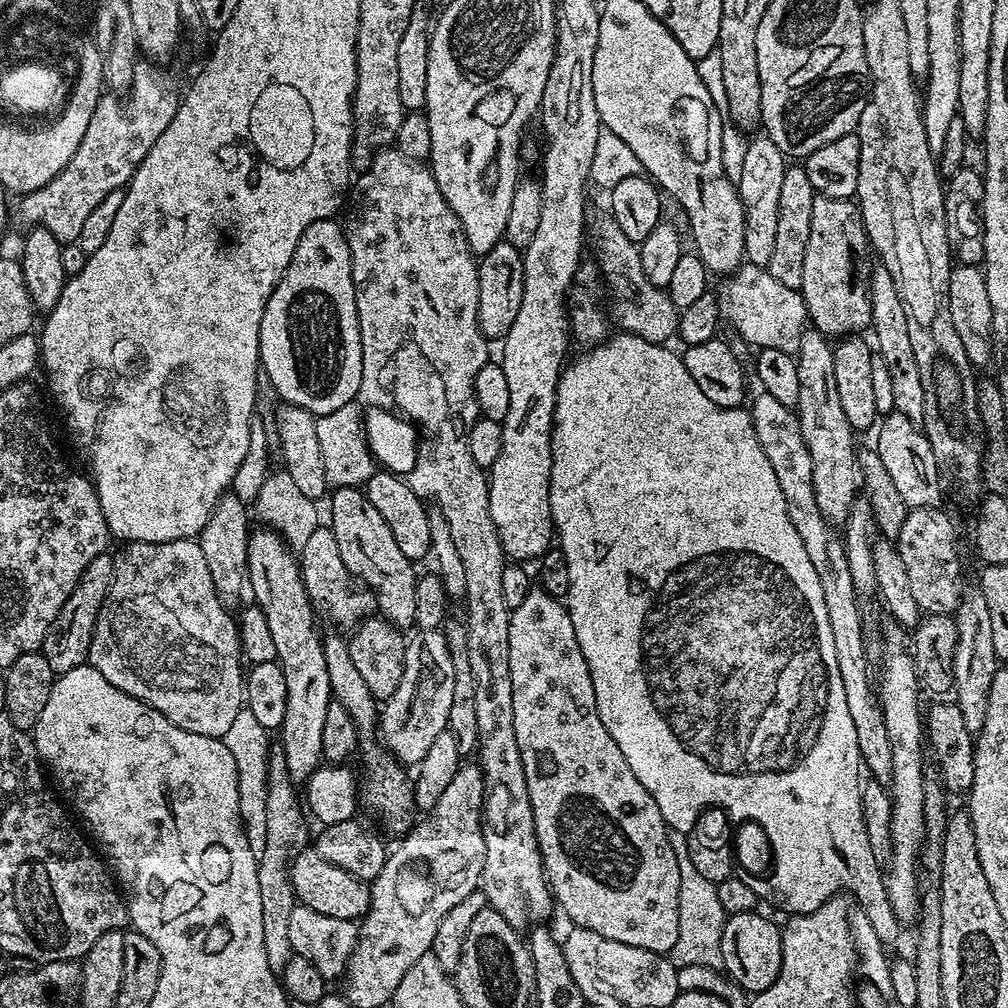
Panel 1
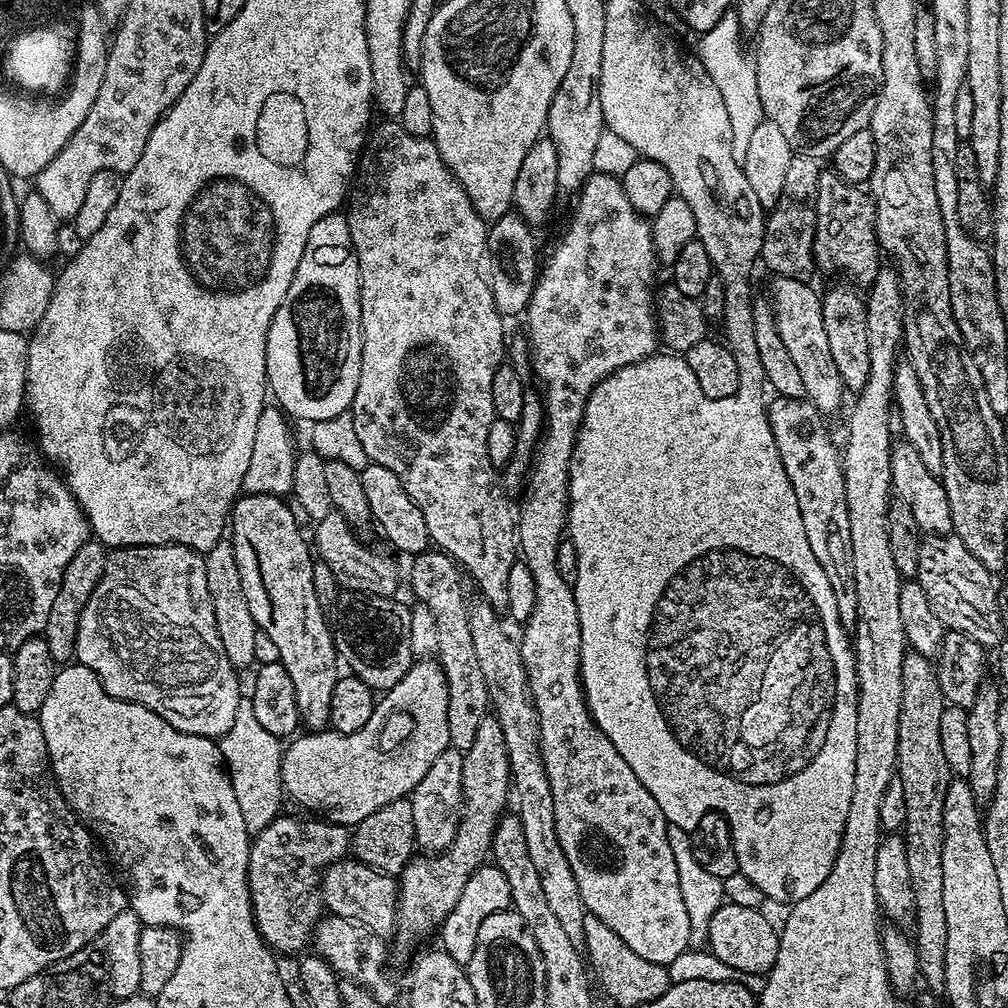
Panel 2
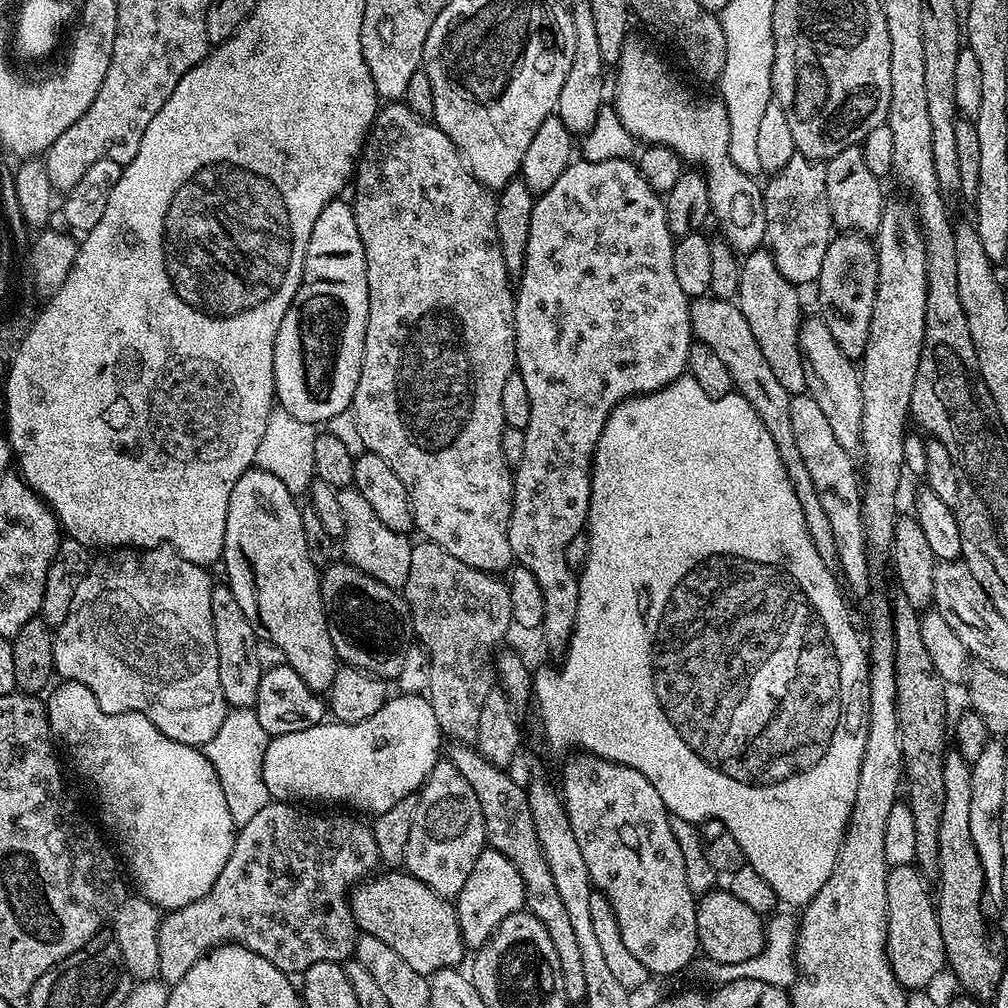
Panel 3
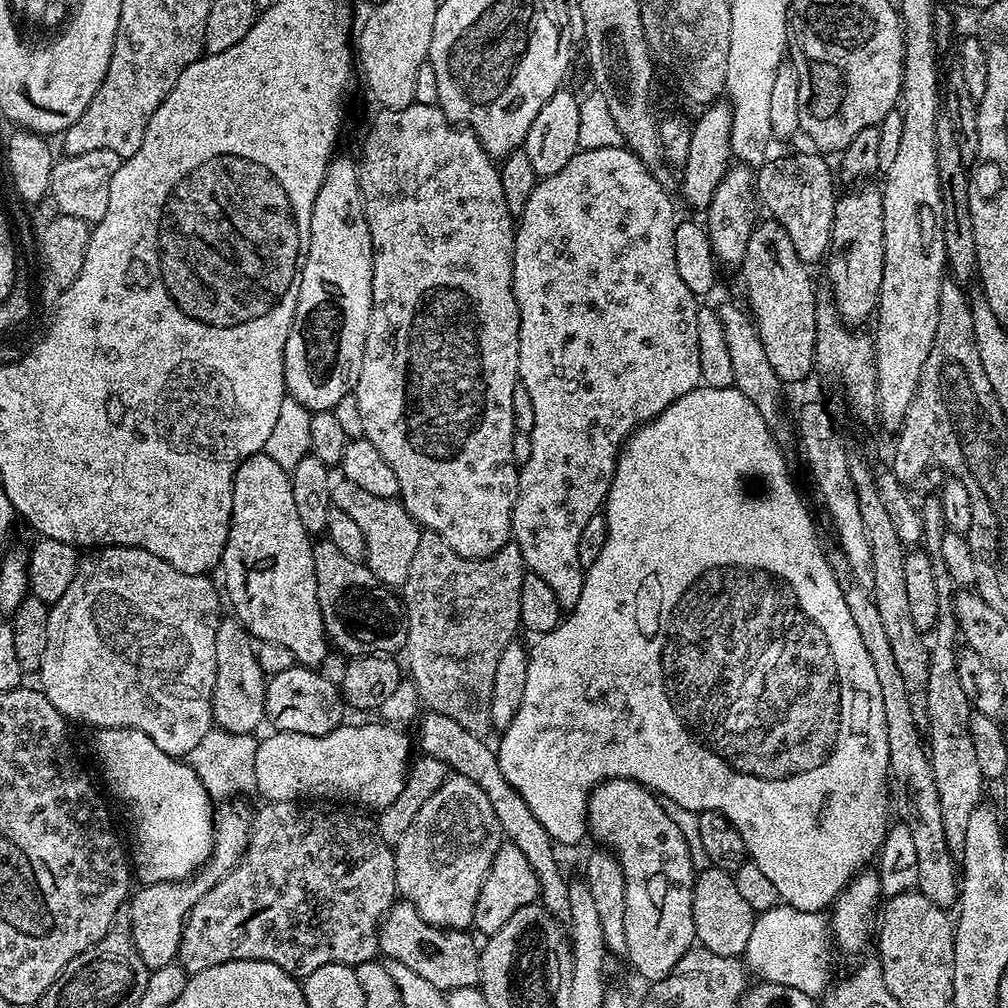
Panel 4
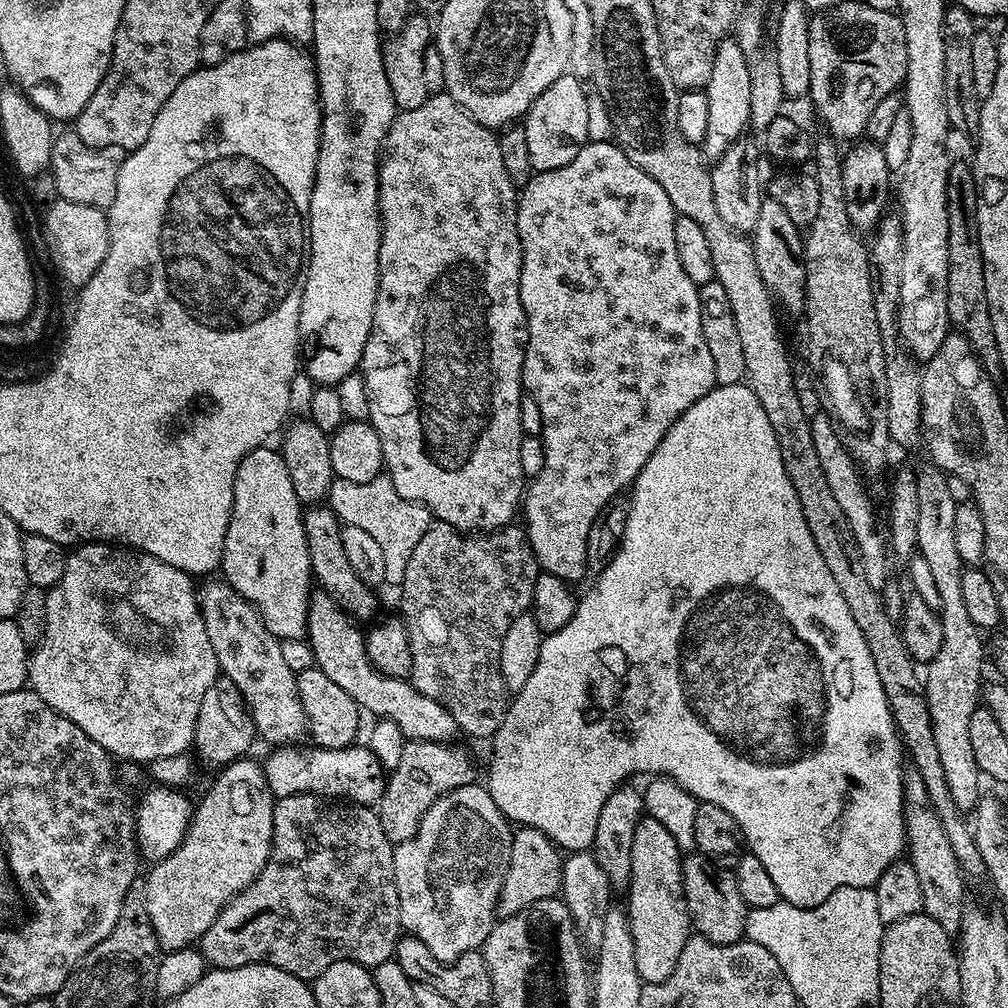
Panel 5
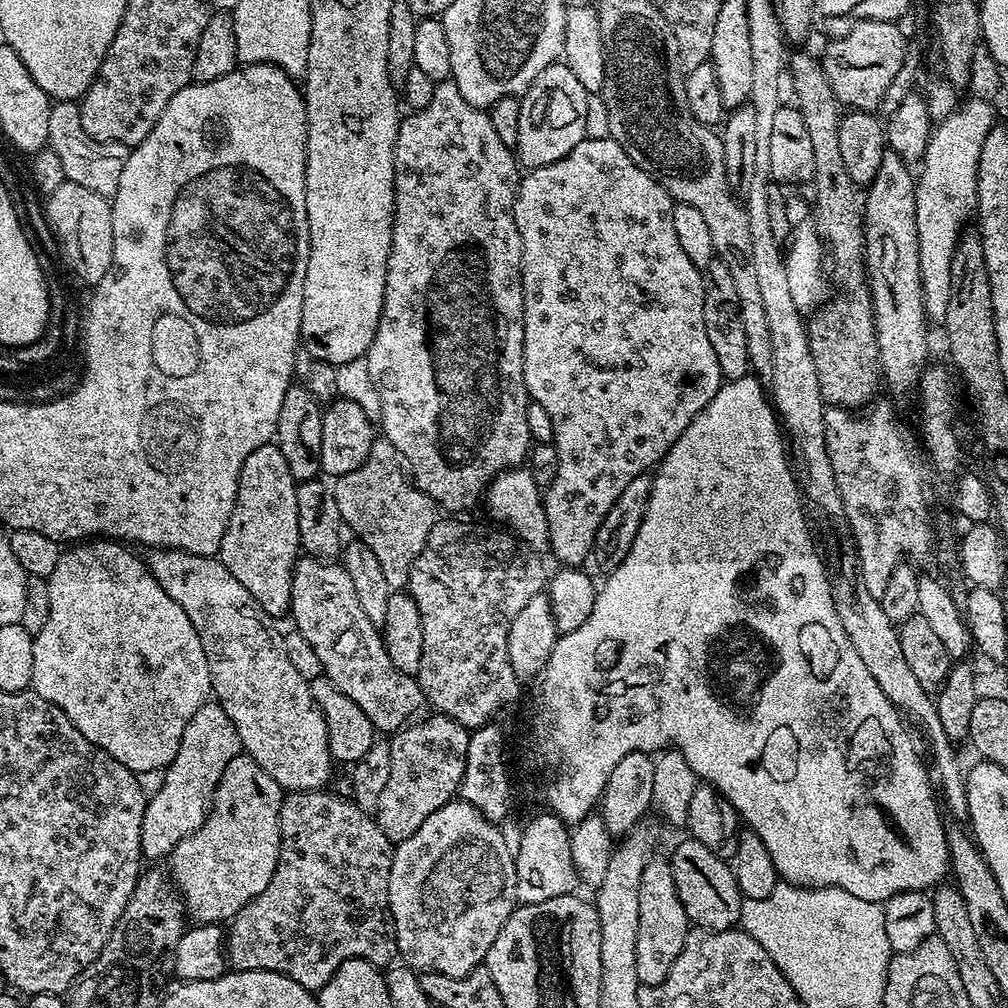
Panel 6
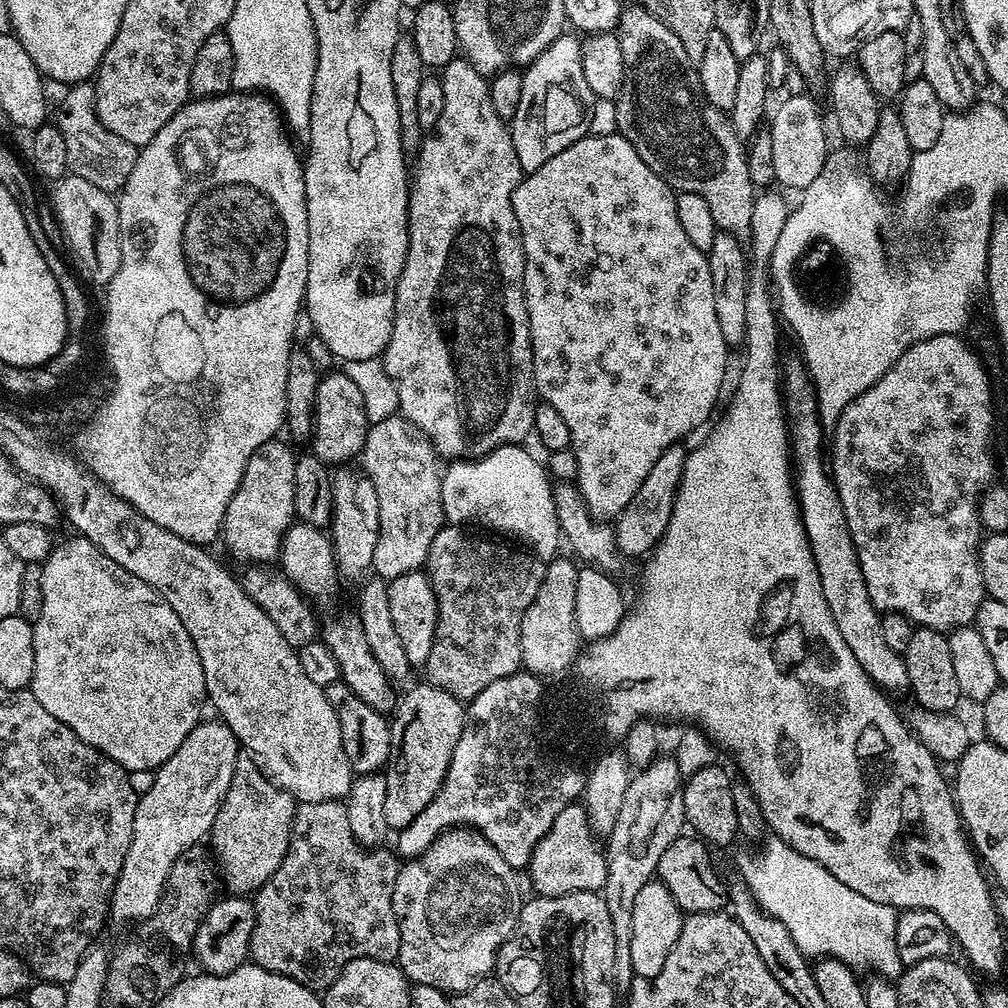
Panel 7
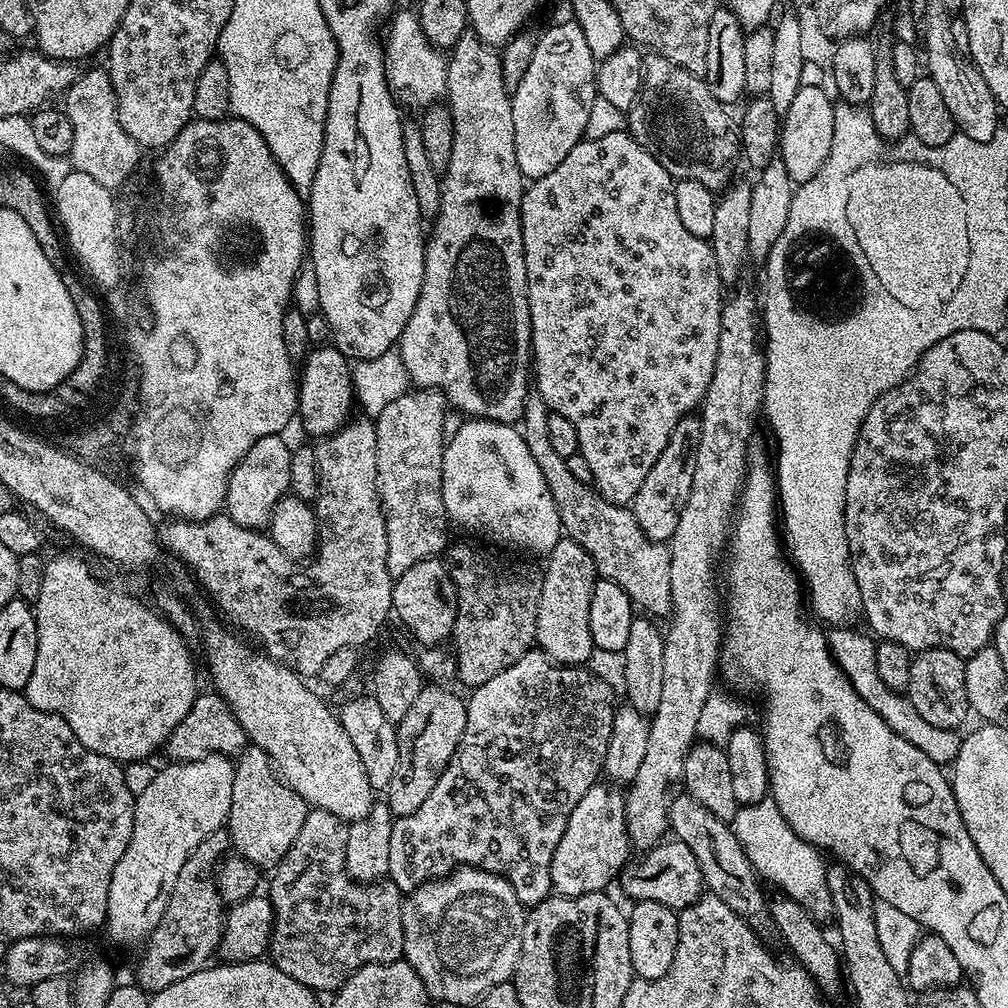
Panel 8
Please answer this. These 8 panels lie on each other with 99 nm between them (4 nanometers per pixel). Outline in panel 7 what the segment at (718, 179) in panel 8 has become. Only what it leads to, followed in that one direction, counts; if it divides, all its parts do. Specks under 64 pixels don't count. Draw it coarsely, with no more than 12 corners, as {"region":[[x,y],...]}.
{"region":[[645,8],[614,29],[616,132],[721,232],[750,234],[754,185],[729,113]]}

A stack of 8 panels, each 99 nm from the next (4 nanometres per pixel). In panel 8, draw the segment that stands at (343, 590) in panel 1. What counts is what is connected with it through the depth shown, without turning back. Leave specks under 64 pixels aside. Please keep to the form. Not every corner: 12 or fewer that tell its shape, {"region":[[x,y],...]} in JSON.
{"region":[[443,392],[374,417],[394,578],[450,540]]}

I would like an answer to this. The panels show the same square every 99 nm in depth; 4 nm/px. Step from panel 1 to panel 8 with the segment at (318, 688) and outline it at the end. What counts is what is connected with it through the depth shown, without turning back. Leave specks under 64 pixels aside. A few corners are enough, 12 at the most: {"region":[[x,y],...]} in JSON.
{"region":[[258,438],[232,472],[224,508],[267,529],[289,495],[292,448]]}

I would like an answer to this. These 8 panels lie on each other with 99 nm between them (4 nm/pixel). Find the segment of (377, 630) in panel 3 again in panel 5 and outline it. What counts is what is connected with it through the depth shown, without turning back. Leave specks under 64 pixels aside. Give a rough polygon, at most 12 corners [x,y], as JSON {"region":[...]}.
{"region":[[333,508],[303,509],[315,583],[365,622],[377,593],[346,559]]}

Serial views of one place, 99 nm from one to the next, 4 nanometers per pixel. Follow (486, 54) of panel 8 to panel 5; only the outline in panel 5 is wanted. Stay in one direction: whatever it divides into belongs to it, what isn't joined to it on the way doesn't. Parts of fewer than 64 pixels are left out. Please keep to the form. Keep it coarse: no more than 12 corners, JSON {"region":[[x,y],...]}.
{"region":[[397,111],[359,371],[394,490],[517,519],[517,185]]}

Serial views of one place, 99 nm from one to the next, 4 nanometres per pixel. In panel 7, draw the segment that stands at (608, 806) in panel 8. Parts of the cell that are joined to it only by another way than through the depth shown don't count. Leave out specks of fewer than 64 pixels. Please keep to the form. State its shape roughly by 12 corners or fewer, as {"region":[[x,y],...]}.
{"region":[[568,804],[526,869],[536,896],[600,892],[608,857]]}

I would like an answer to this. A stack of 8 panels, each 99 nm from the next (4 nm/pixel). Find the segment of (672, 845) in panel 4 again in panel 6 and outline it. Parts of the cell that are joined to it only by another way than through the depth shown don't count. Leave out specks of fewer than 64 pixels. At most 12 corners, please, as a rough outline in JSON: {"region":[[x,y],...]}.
{"region":[[667,859],[638,890],[638,978],[660,984],[690,925]]}

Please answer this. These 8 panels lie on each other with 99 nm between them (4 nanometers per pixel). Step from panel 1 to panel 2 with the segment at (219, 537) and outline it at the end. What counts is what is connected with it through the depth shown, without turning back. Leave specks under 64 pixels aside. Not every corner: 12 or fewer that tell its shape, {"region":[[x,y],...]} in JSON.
{"region":[[231,539],[203,553],[206,590],[233,668],[254,661],[258,634]]}

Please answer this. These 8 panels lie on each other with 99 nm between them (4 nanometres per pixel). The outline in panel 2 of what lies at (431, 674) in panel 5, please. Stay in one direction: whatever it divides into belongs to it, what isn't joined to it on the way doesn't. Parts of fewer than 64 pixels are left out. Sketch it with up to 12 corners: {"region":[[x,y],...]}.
{"region":[[411,557],[412,592],[434,614],[448,687],[443,727],[464,753],[489,715],[461,569]]}

